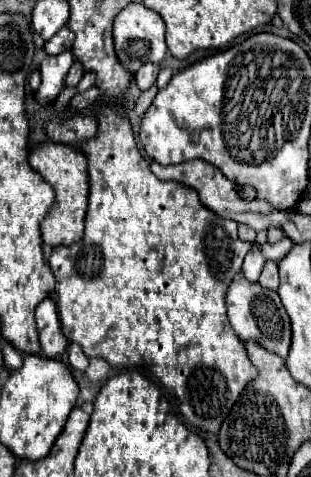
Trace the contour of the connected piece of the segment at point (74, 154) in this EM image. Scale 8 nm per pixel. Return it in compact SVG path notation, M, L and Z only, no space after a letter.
M43 144L31 150L29 164L39 172L55 190L55 204L51 208L51 214L41 224L41 238L49 246L71 246L77 244L85 234L85 214L87 214L87 202L89 202L89 162L87 156L69 144Z

